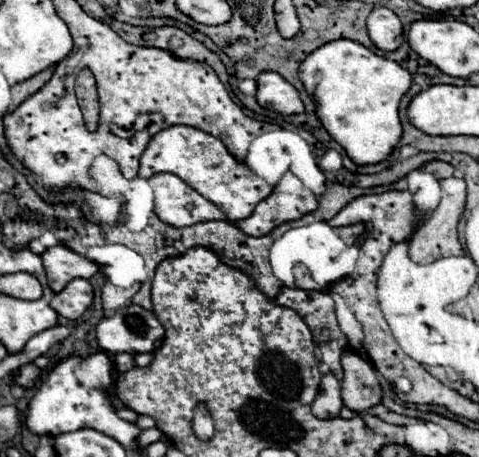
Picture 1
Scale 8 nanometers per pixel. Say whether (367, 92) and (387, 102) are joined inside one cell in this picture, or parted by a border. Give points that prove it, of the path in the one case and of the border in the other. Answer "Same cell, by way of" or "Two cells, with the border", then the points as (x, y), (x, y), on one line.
Same cell, by way of (379, 97)

